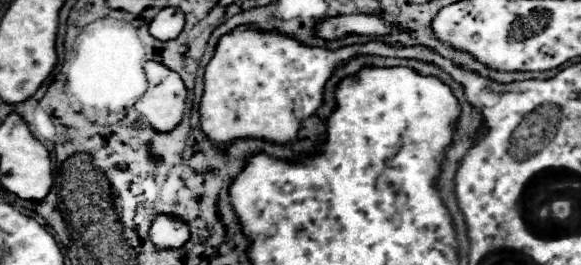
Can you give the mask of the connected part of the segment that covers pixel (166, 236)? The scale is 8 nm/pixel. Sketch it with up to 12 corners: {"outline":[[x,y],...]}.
{"outline":[[159,219],[151,241],[161,249],[181,249],[189,239],[183,221]]}

